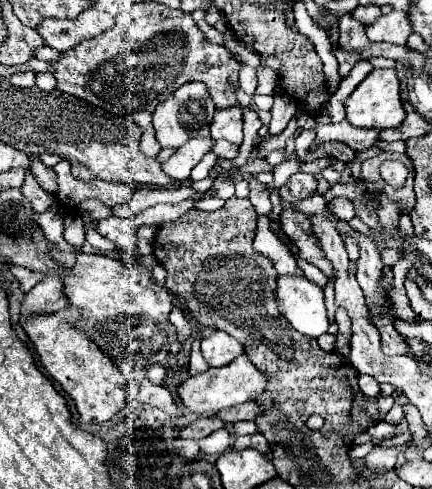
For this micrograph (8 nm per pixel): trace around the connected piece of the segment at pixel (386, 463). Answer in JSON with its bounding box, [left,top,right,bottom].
[365,440,413,472]

